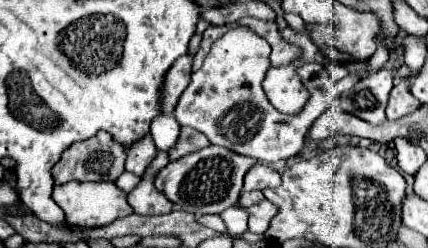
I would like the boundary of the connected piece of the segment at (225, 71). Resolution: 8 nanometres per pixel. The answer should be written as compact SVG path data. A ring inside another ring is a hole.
M239 25L227 31L211 45L203 67L197 73L193 73L189 87L183 91L175 107L175 119L181 125L193 127L207 135L211 143L227 147L239 155L253 157L259 163L273 163L297 155L305 143L313 121L335 101L337 89L333 87L325 65L301 65L299 77L309 89L311 99L305 105L305 109L295 117L279 113L269 103L261 87L261 81L267 69L271 67L269 53L271 45L261 35L255 35L255 31L251 31L249 27Z

